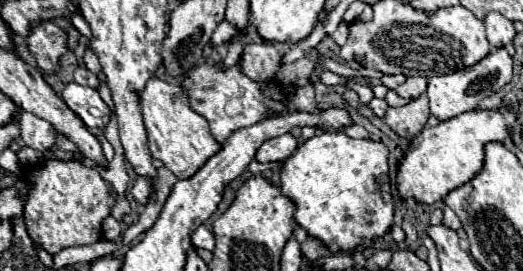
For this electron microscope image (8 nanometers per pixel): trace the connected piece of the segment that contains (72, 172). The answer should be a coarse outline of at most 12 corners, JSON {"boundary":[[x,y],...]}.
{"boundary":[[23,164],[23,218],[49,254],[93,244],[117,194],[95,168]]}

